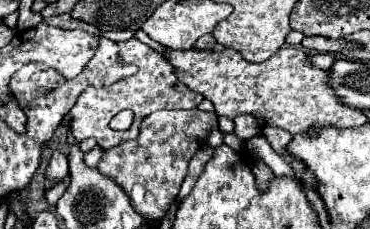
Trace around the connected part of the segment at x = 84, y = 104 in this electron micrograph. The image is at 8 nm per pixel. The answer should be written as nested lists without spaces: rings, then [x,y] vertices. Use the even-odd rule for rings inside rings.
[[[129,40],[129,42],[121,42],[119,44],[119,60],[127,62],[127,64],[135,64],[139,70],[133,76],[127,76],[115,84],[109,86],[87,86],[75,106],[69,110],[71,116],[71,134],[75,136],[77,142],[85,140],[85,138],[95,138],[97,144],[103,150],[109,150],[125,140],[137,138],[137,130],[143,122],[143,118],[147,118],[149,114],[157,112],[157,110],[179,110],[179,108],[197,108],[197,104],[203,100],[203,94],[189,90],[183,82],[179,82],[179,78],[175,76],[175,68],[155,50],[151,50],[147,44],[139,42],[139,40]],[[121,110],[133,110],[135,120],[131,124],[129,130],[125,132],[115,132],[109,128],[111,118],[121,112]]]

